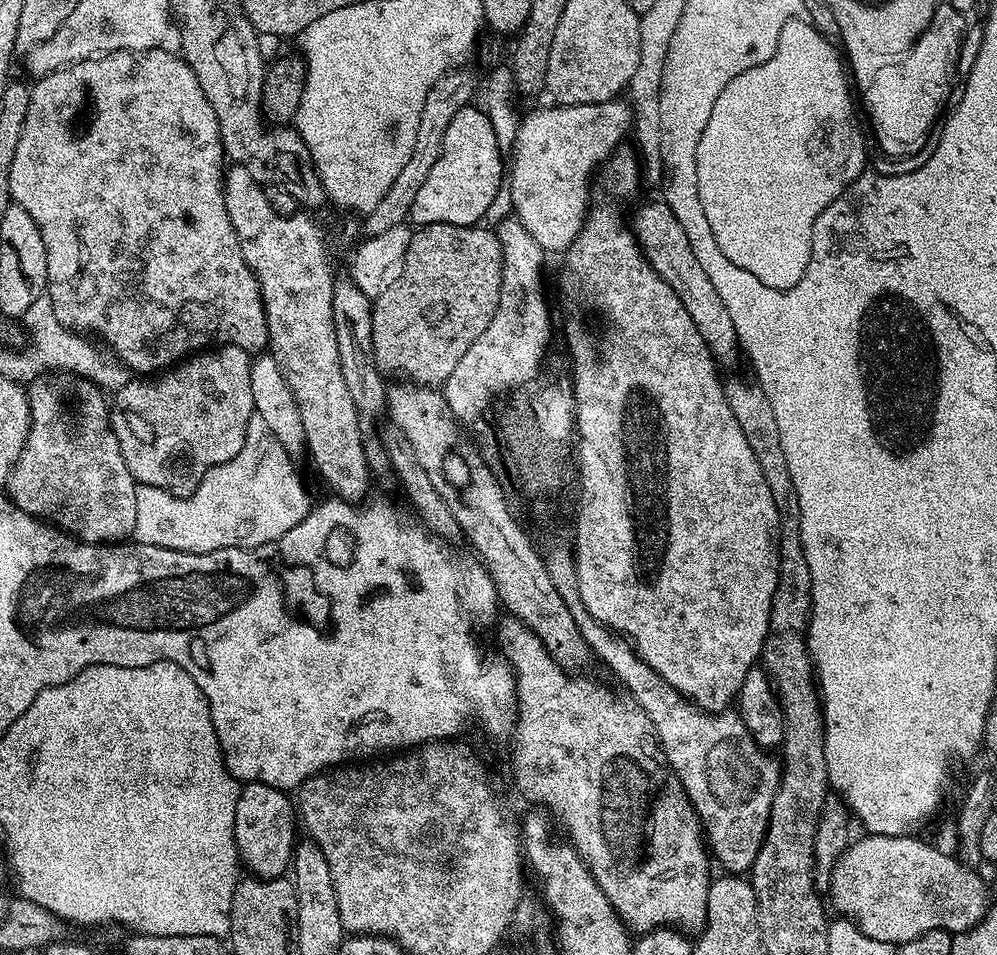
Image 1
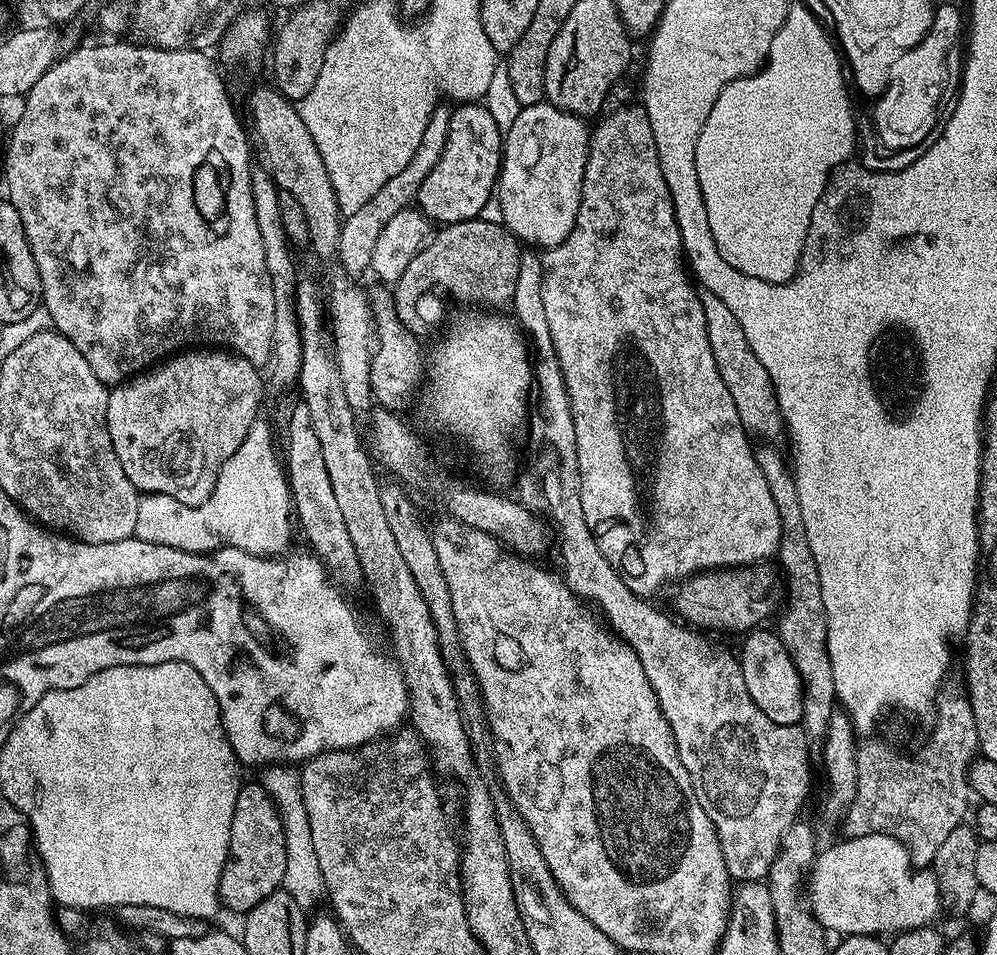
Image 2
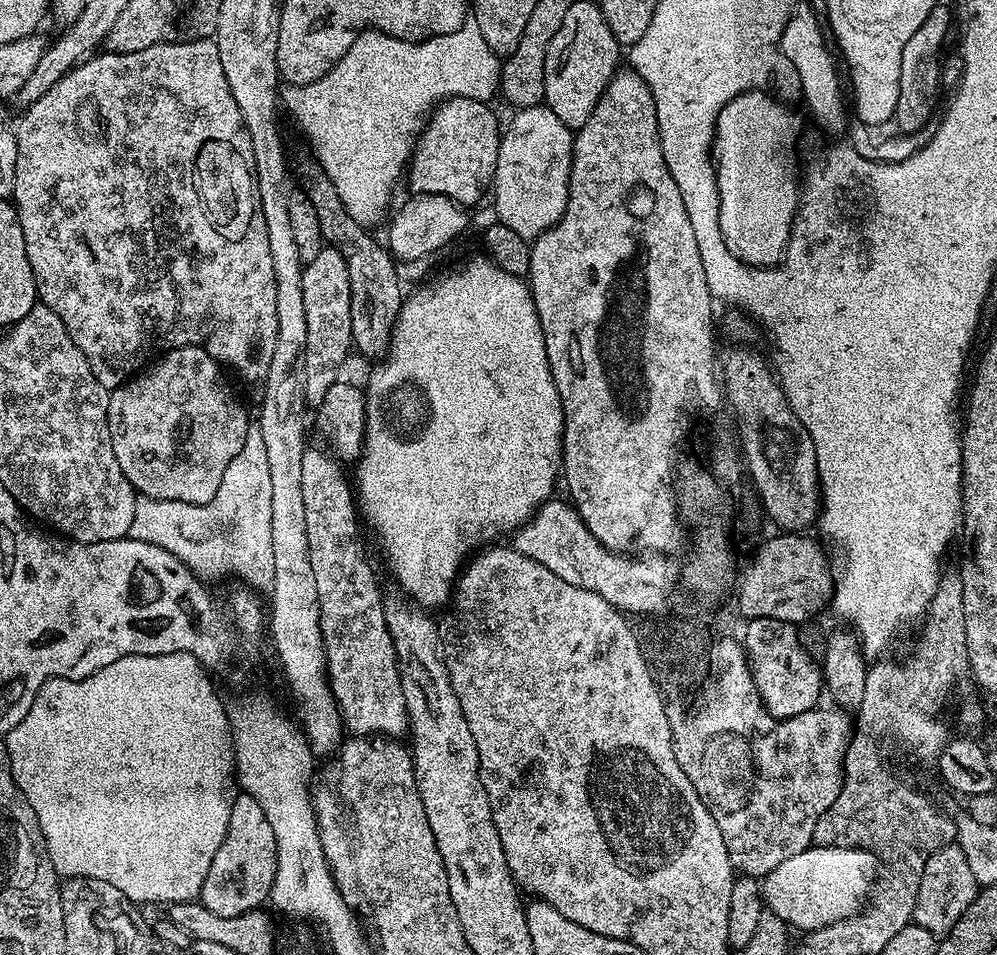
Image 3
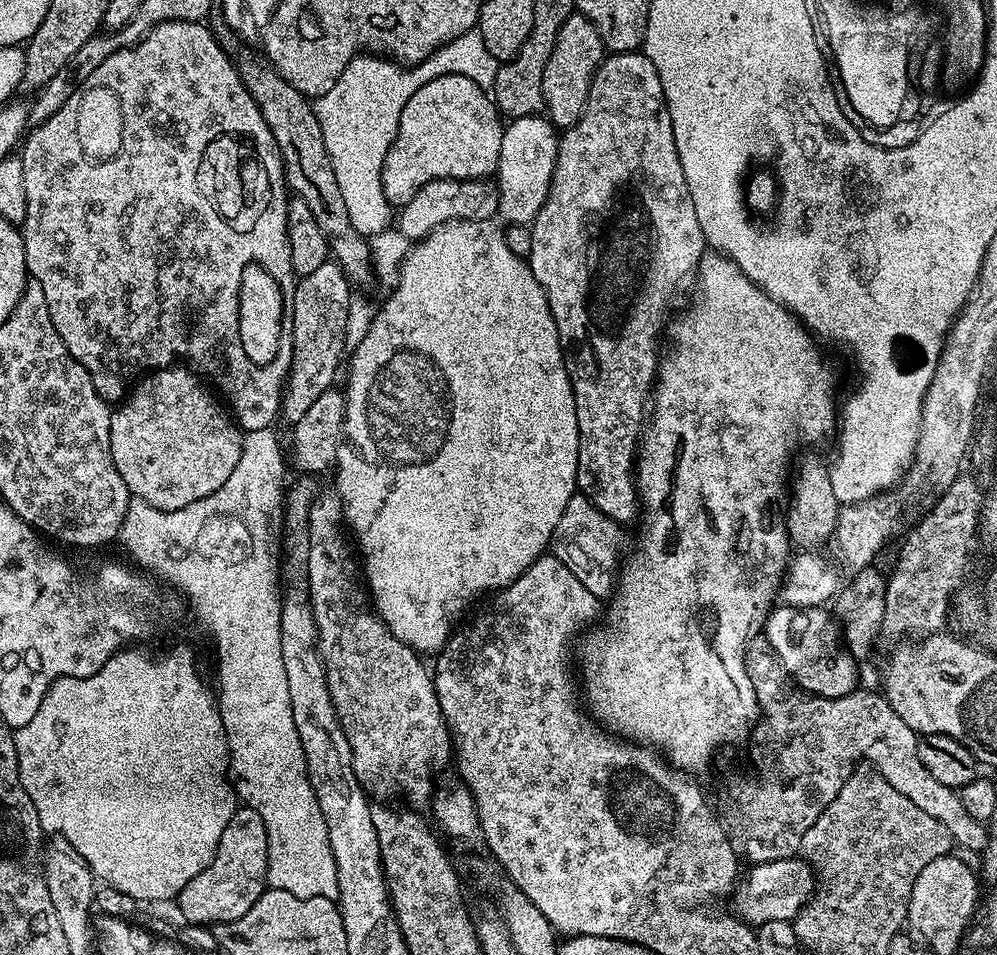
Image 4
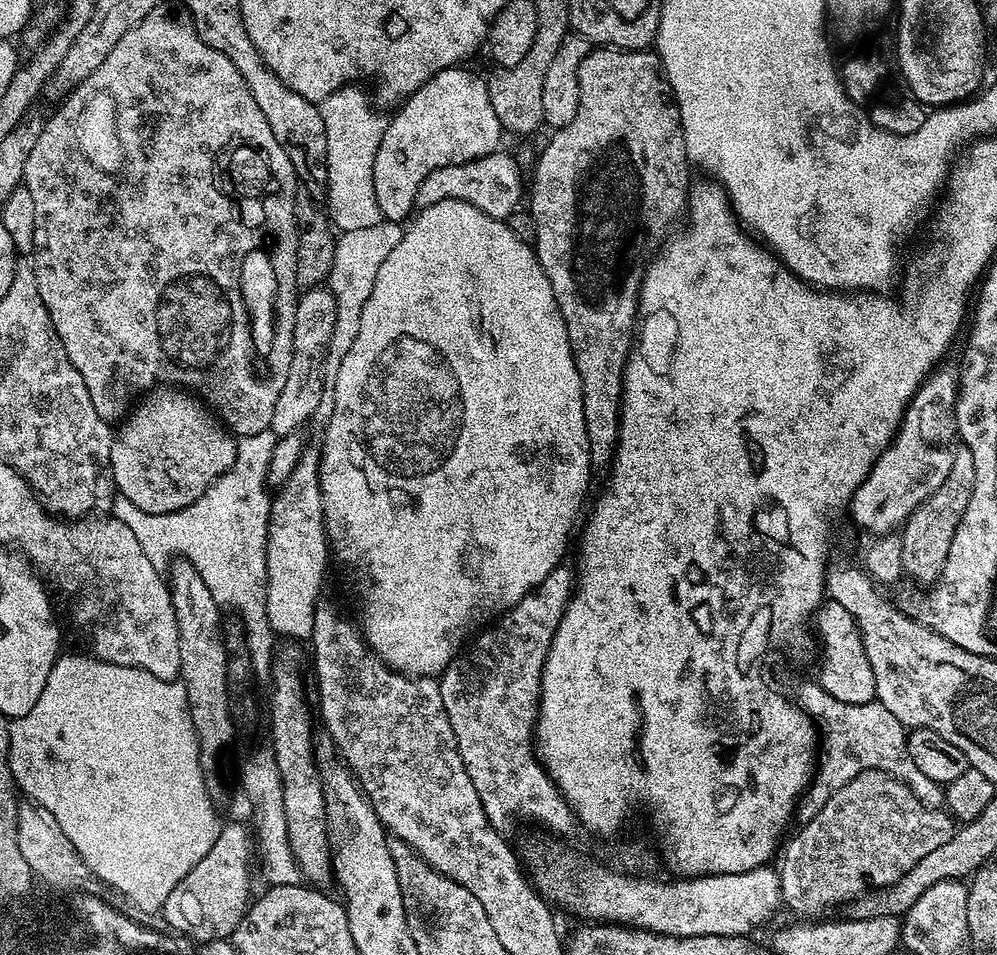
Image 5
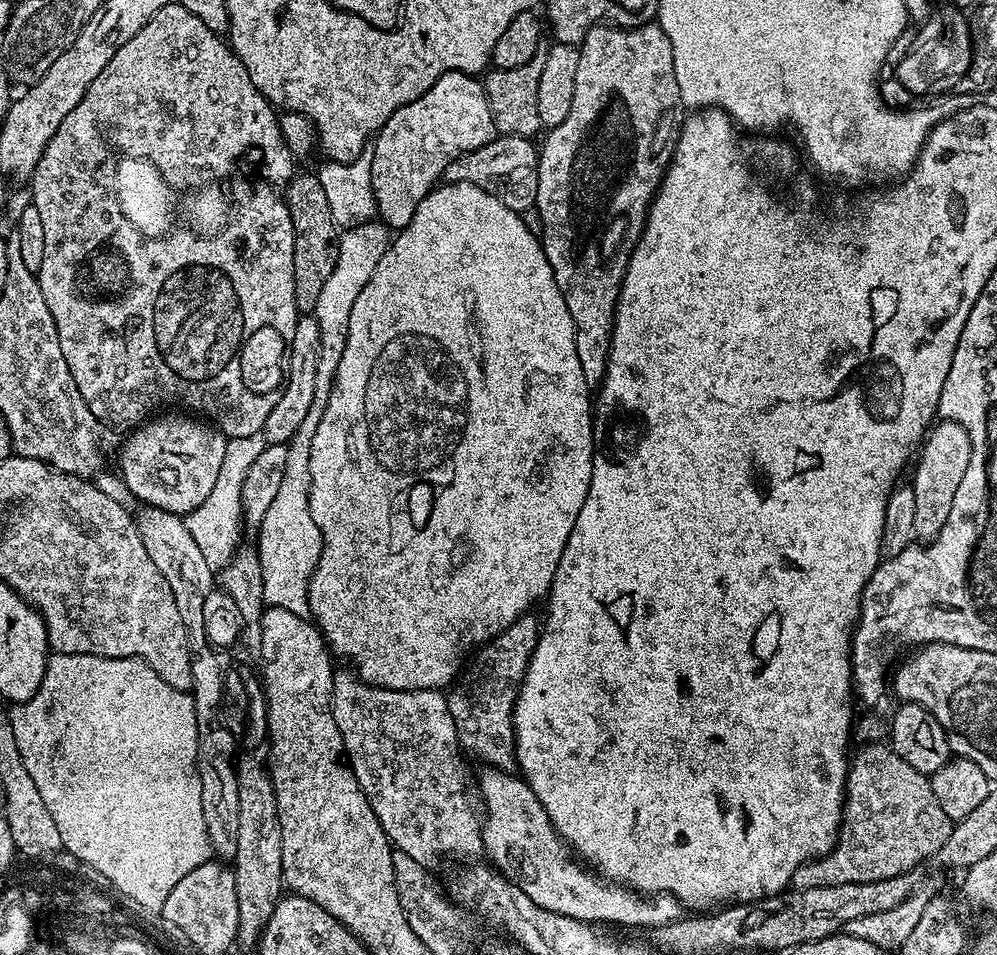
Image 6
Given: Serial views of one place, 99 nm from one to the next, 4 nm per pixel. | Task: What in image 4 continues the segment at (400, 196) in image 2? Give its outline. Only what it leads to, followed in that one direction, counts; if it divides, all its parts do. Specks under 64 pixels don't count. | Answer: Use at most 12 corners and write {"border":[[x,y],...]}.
{"border":[[299,277],[281,415],[293,424],[346,356],[348,277]]}

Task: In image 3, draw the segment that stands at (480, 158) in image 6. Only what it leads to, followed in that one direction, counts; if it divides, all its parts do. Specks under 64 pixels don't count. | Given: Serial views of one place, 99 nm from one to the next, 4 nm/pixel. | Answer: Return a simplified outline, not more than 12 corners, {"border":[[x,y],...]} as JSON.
{"border":[[412,194],[391,213],[386,247],[424,260],[468,228],[461,205]]}

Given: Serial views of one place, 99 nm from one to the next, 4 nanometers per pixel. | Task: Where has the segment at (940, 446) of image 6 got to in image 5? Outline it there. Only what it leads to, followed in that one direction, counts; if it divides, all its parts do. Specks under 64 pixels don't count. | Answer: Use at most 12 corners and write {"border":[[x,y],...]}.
{"border":[[974,458],[946,480],[899,533],[907,579],[935,584],[970,502]]}

